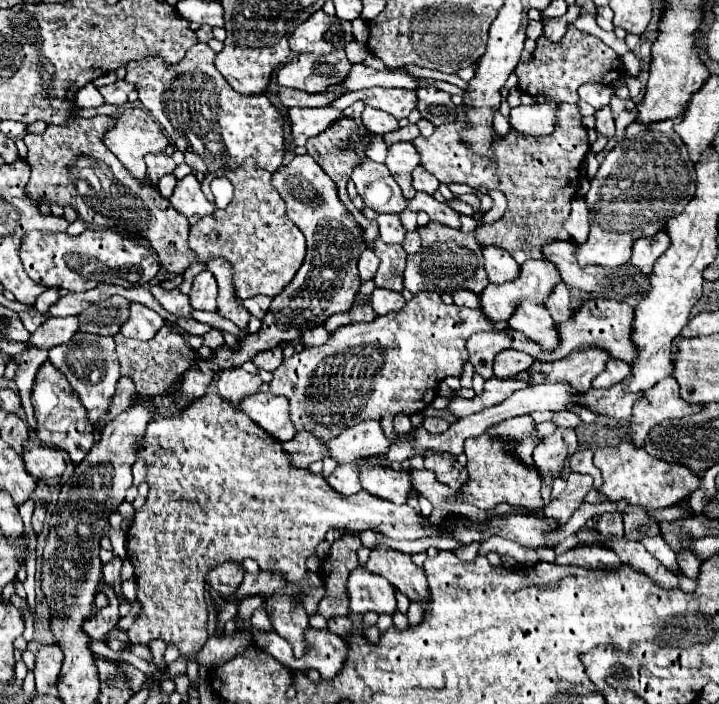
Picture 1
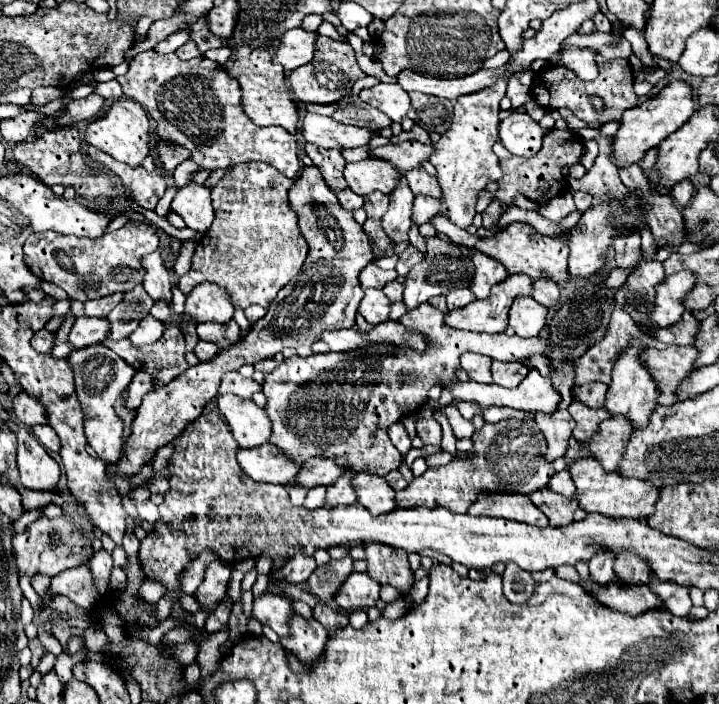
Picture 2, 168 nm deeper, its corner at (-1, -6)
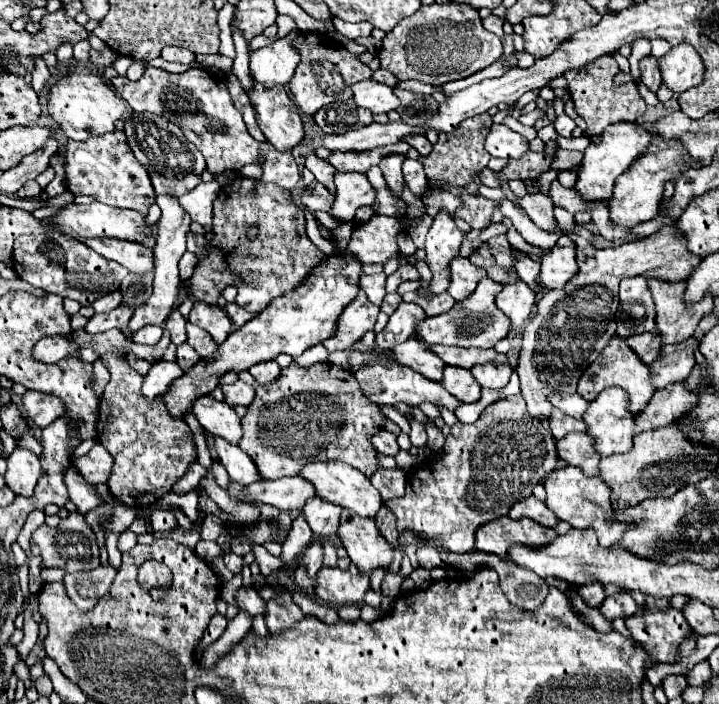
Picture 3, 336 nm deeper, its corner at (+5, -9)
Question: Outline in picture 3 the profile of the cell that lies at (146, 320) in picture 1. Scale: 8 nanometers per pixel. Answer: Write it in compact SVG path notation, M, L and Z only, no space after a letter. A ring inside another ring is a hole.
M146 325L132 333L132 341L144 343L144 345L156 345L160 341L160 337L162 337L162 327L156 327L156 325Z

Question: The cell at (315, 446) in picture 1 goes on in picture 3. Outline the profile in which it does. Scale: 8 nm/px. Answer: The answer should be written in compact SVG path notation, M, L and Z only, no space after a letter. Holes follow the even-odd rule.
M216 439L216 451L218 451L218 459L230 473L232 481L240 485L252 485L256 481L262 481L262 475L256 463L238 445L230 445L224 439Z

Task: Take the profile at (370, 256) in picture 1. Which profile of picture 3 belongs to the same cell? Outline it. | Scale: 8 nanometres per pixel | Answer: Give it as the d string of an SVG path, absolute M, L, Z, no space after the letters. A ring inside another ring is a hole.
M386 273L362 275L362 277L360 277L360 289L366 293L366 297L368 297L374 305L380 305L382 299L384 299L384 295L386 295L384 283L386 283Z

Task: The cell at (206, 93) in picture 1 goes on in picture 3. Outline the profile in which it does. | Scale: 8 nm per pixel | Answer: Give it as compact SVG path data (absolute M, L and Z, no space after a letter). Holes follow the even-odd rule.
M148 67L138 81L130 81L128 77L114 77L110 83L136 113L162 115L176 123L186 139L190 139L190 143L194 143L196 149L204 155L206 169L212 175L228 169L240 171L244 165L254 163L262 167L264 183L276 183L278 187L286 189L294 189L298 185L300 171L292 157L292 151L278 151L268 141L256 141L248 133L242 121L242 113L232 105L226 83L220 77L200 67L190 67L178 75L164 69Z

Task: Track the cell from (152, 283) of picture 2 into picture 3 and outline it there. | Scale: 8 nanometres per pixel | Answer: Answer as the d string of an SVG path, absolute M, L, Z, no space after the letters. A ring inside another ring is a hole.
M80 239L88 247L92 247L96 253L104 255L106 259L114 259L120 265L124 265L128 271L152 271L154 269L154 253L150 247L134 241L122 241L122 239Z

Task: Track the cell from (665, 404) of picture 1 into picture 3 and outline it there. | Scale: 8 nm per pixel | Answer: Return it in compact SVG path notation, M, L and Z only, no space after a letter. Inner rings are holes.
M570 433L564 439L556 441L558 455L568 463L582 467L586 475L600 475L598 463L600 463L600 453L594 449L594 439L588 433Z

